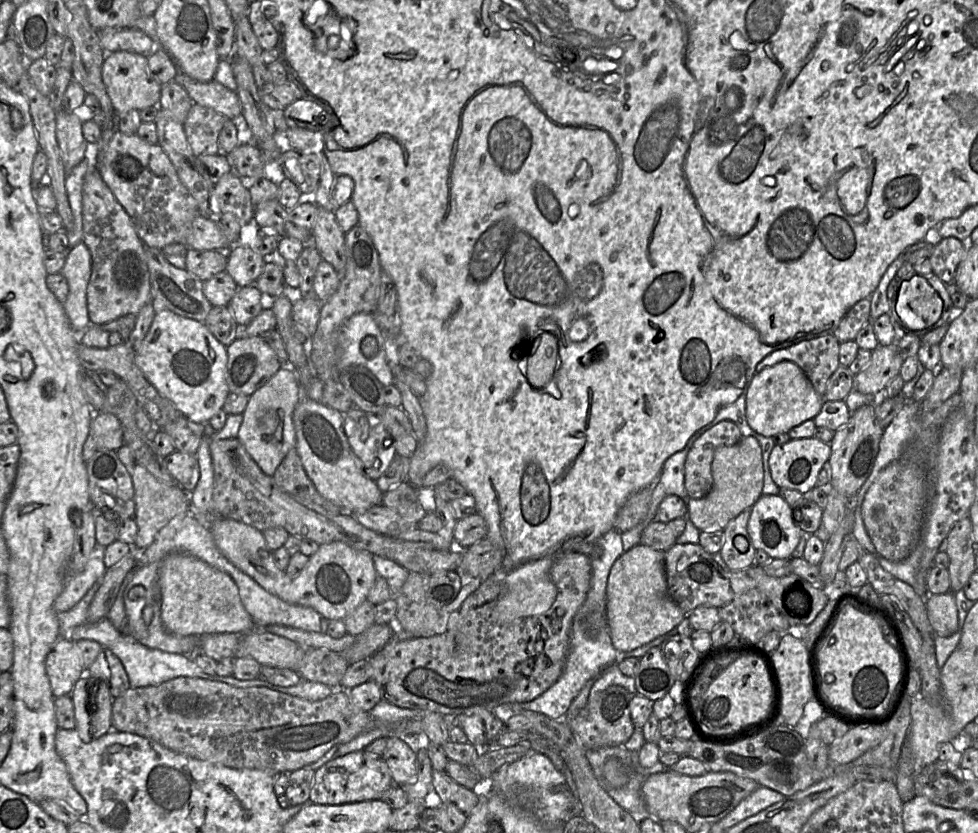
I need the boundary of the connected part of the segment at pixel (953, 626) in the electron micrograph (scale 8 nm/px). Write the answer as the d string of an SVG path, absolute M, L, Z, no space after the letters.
M955 592L929 595L926 599L928 619L935 635L948 637L958 629Z

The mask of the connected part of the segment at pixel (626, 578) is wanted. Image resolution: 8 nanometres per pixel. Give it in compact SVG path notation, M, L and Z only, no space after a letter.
M637 544L624 551L611 567L606 592L610 637L618 651L632 651L668 633L686 617L667 591L665 551Z

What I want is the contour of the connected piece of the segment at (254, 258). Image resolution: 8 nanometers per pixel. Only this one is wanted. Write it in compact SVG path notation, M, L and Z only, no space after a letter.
M236 244L225 252L226 272L238 287L254 285L263 271L266 259L243 244Z

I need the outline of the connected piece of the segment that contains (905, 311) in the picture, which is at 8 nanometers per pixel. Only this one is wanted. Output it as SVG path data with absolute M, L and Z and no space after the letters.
M915 274L902 282L895 306L903 332L921 337L940 319L943 301L924 276Z

